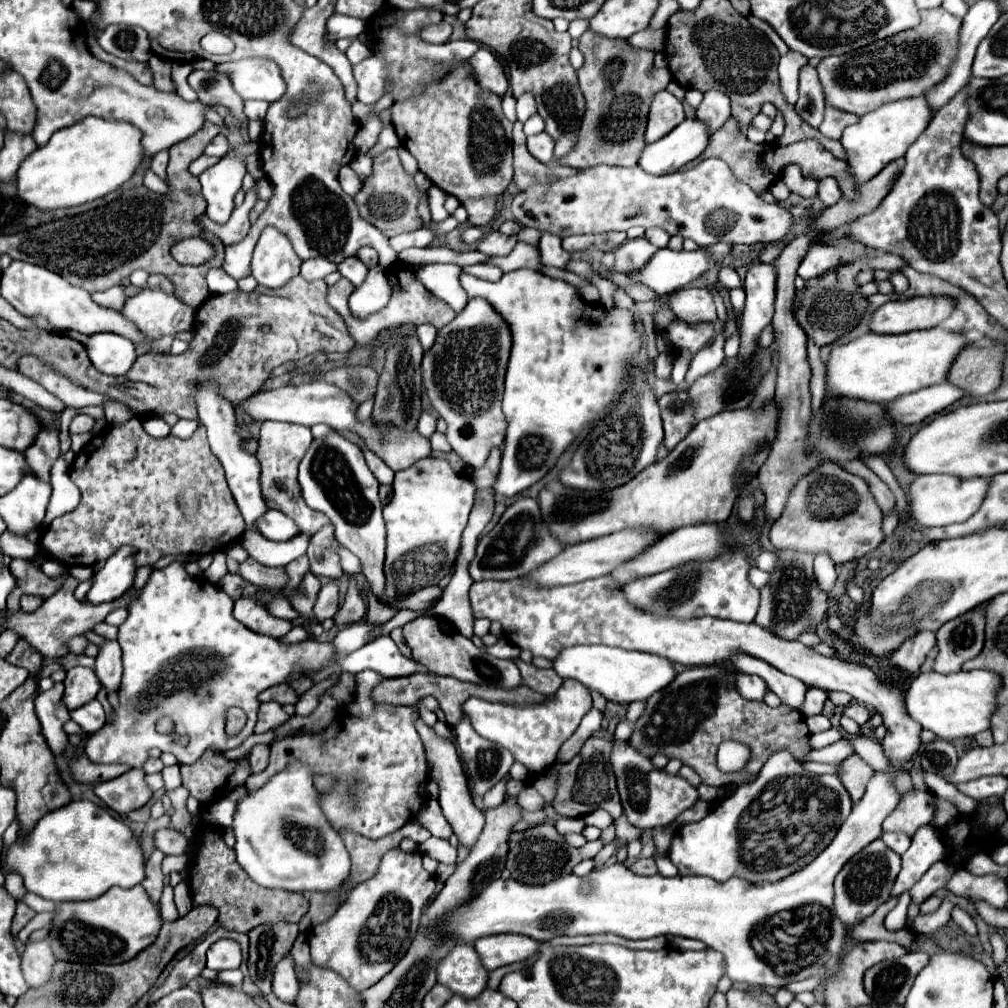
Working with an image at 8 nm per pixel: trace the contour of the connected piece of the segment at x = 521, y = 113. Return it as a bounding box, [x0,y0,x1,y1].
[516,93,536,121]

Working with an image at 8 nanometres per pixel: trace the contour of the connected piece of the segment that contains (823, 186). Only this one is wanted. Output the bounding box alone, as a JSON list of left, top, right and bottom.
[818,177,842,205]

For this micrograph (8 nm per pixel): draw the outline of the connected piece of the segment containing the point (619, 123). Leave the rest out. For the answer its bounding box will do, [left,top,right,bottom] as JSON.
[562,31,672,169]

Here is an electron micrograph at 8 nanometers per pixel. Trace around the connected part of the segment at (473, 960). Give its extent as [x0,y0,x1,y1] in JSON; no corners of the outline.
[438,943,488,999]

